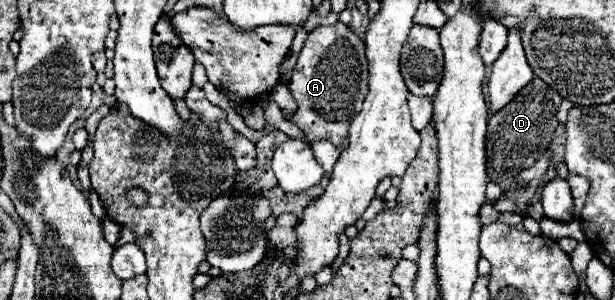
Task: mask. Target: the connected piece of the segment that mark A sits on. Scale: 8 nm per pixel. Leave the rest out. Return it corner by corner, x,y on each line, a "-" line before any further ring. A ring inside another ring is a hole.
341,21
329,27
313,29
305,39
287,87
299,103
299,111
291,121
307,135
309,141
329,139
343,151
349,145
349,123
357,111
361,111
361,103
367,95
365,43

